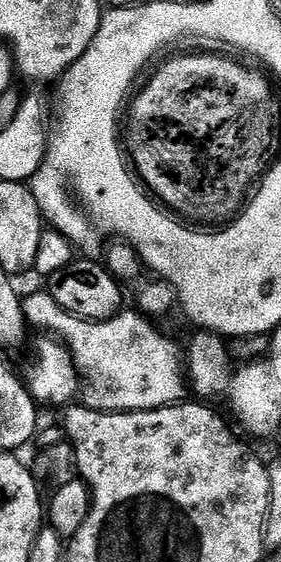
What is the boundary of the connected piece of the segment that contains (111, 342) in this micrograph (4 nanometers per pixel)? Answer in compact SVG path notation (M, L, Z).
M44 288L34 291L33 294L25 293L22 301L25 323L29 327L37 326L40 332L55 336L67 346L77 374L86 383L82 390L82 404L86 408L103 414L124 414L128 410L157 410L163 406L174 406L185 397L186 374L182 369L181 351L179 354L175 344L170 339L163 338L147 322L149 319L143 313L142 315L135 314L134 311L128 310L129 308L124 308L113 318L107 318L101 322L88 322L84 318L66 312L58 304L54 304L54 296L50 296Z

